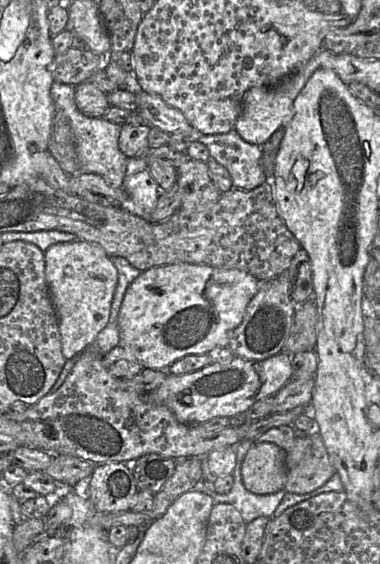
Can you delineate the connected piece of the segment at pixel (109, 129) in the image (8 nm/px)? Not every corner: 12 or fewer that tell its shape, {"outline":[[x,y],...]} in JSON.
{"outline":[[54,81],[50,93],[76,138],[84,172],[122,187],[128,157],[121,125],[89,117],[75,104],[75,86]]}

